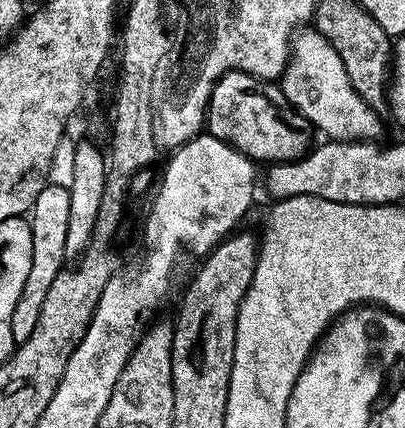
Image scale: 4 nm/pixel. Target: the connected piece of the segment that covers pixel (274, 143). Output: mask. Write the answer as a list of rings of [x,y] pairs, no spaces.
[[[230,71],[215,82],[207,106],[206,134],[223,139],[250,159],[264,164],[296,160],[312,146],[313,128],[304,115],[292,107],[278,82],[256,79],[244,71]]]

